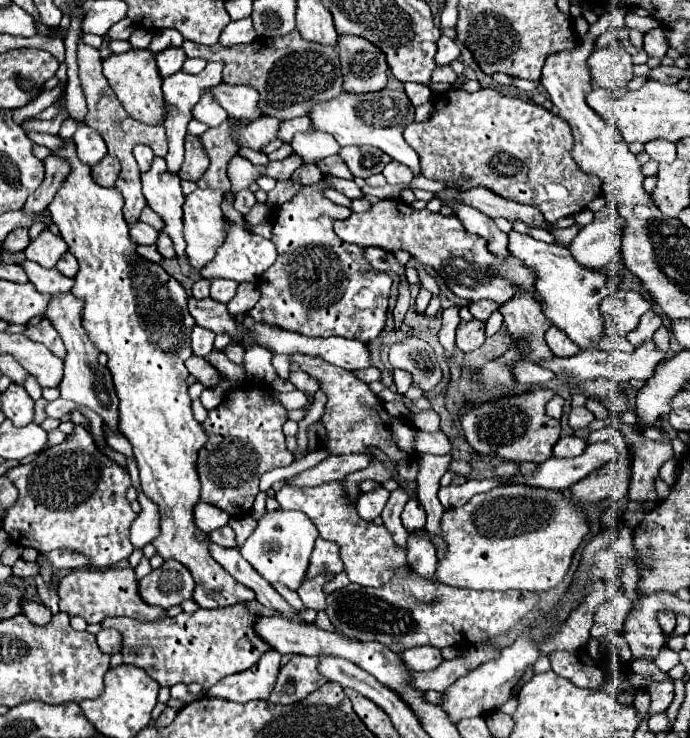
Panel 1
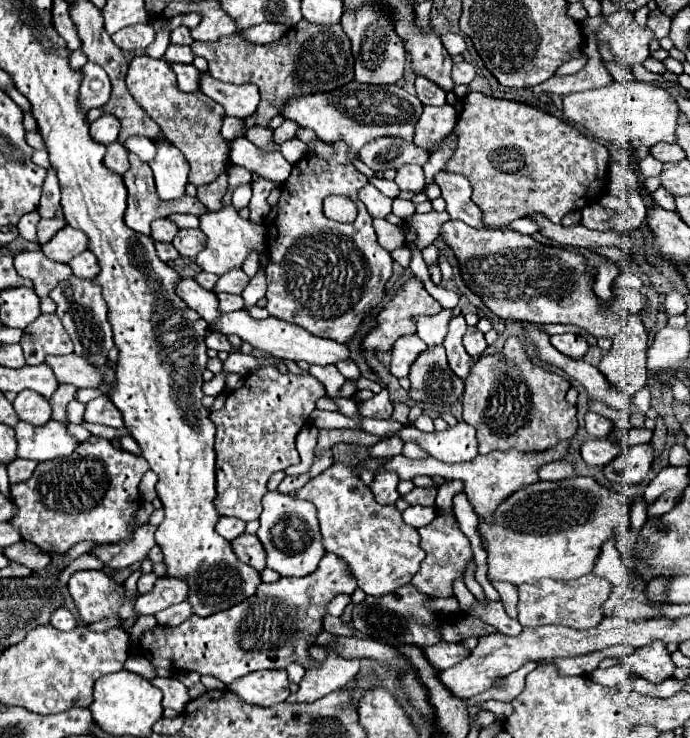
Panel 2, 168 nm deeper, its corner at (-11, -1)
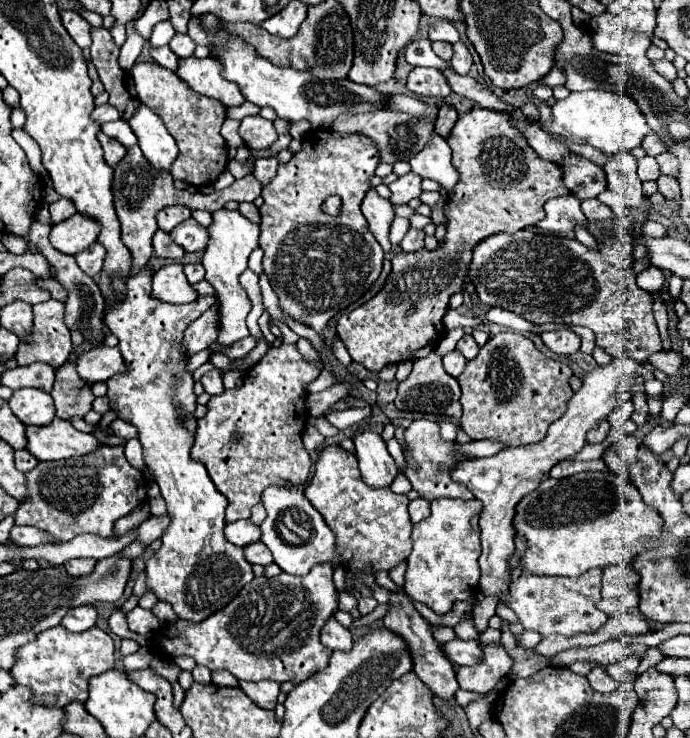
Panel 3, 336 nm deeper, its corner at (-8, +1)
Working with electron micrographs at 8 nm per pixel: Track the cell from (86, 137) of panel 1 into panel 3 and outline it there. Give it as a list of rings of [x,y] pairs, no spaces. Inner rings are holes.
[[[104,103],[104,105],[94,107],[94,111],[90,113],[90,117],[94,121],[98,121],[98,123],[108,123],[108,121],[118,121],[120,119],[120,113],[110,103]]]

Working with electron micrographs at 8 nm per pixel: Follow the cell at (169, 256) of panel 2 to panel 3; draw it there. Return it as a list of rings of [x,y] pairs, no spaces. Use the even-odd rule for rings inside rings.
[[[156,231],[156,235],[154,235],[154,255],[156,257],[166,257],[166,259],[182,259],[184,257],[184,249],[180,249],[174,241],[172,241],[172,237],[166,233],[166,231]]]

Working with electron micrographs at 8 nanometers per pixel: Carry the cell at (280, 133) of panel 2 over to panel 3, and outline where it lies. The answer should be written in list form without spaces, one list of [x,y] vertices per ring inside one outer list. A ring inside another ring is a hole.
[[[250,115],[240,121],[240,137],[244,137],[244,145],[248,149],[268,149],[276,139],[278,133],[272,127],[272,121],[262,119],[260,115]]]

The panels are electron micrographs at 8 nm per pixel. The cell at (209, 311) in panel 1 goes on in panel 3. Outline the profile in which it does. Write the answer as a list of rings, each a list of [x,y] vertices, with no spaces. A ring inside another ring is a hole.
[[[170,263],[160,267],[152,275],[152,297],[164,303],[192,303],[198,295],[184,277],[180,263]]]

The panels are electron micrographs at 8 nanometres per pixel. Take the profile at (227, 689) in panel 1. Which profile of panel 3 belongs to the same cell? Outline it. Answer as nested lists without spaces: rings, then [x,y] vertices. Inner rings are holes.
[[[240,681],[240,689],[262,709],[274,709],[280,685],[276,681]]]

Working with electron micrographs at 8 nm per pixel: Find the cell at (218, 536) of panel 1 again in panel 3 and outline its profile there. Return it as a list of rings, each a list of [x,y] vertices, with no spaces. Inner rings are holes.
[[[260,541],[244,547],[244,555],[248,557],[250,563],[258,563],[258,565],[264,565],[264,567],[272,563],[272,555],[268,553],[268,549],[264,549],[264,543],[260,543]]]

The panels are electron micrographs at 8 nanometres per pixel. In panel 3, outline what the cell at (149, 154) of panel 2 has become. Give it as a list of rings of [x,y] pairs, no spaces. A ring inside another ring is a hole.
[[[124,119],[114,121],[114,123],[108,123],[108,125],[102,125],[102,131],[104,131],[108,137],[120,141],[126,149],[128,149],[128,147],[134,147],[134,145],[138,143],[136,137],[134,137],[134,133],[132,133],[132,129],[130,129],[130,125],[128,125]]]

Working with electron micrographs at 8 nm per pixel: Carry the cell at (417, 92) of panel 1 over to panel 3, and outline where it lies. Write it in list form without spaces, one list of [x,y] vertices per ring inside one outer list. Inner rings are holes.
[[[414,67],[408,77],[408,89],[416,95],[428,97],[448,97],[452,93],[444,73],[432,67]]]

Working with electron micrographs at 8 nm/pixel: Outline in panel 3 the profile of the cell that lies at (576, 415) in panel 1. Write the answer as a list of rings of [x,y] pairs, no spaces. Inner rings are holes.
[[[600,421],[594,429],[588,431],[586,441],[588,441],[588,443],[602,443],[602,441],[606,439],[608,431],[610,431],[610,423],[608,423],[608,421]]]

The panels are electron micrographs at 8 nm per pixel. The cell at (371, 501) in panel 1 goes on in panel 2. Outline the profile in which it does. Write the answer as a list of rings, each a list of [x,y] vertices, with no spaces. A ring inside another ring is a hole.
[[[393,471],[377,473],[373,483],[371,483],[371,491],[373,491],[377,503],[393,505],[401,497],[399,491],[397,491],[397,483],[399,483],[399,477],[395,477]]]

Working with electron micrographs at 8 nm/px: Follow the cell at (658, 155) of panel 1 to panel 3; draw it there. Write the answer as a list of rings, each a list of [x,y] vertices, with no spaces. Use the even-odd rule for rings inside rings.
[[[648,133],[648,135],[644,137],[644,141],[642,141],[642,147],[644,147],[646,155],[650,155],[650,157],[656,157],[656,155],[660,155],[660,153],[666,151],[664,143],[660,141],[660,137],[658,137],[656,133]]]

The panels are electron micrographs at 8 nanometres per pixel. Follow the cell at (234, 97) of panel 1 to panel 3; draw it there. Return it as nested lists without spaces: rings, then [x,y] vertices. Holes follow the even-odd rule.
[[[186,57],[178,61],[176,75],[196,93],[222,101],[226,107],[242,105],[246,99],[238,85],[222,77],[222,67],[214,57]]]

